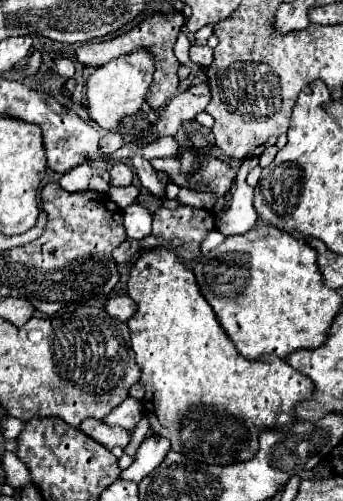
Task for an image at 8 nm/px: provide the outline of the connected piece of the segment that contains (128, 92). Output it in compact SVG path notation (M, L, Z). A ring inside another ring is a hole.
M136 50L132 54L120 56L92 72L86 82L86 98L88 98L88 114L104 130L116 130L120 122L138 112L144 104L144 96L150 88L154 74L154 60L146 50Z

